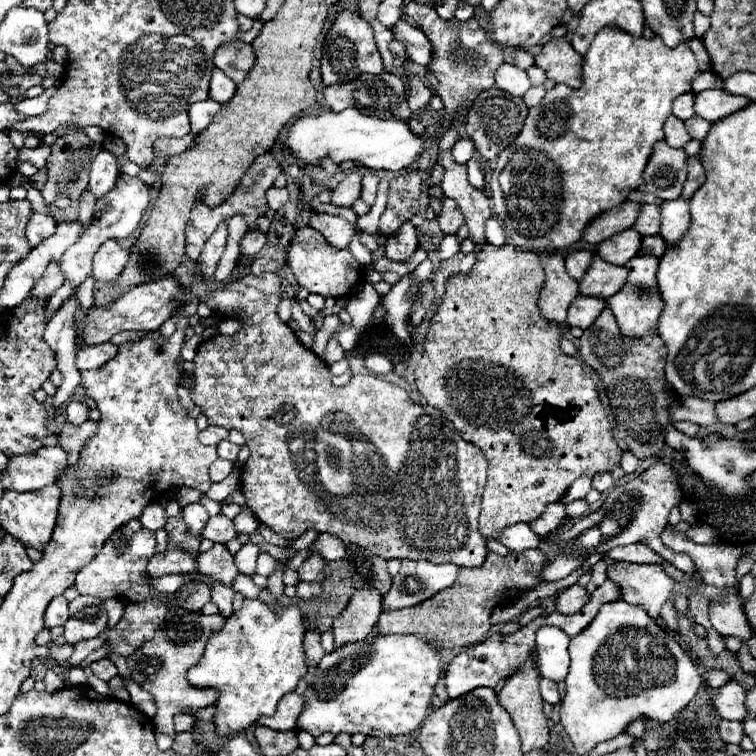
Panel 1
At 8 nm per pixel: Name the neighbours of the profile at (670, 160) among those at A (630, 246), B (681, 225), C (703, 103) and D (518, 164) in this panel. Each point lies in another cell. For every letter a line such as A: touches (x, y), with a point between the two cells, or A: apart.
A: apart
B: touches (671, 199)
C: apart
D: touches (648, 161)

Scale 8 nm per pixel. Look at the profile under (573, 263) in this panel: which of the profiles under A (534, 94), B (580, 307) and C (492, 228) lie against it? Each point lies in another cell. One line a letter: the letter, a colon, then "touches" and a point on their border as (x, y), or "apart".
A: apart
B: apart
C: apart

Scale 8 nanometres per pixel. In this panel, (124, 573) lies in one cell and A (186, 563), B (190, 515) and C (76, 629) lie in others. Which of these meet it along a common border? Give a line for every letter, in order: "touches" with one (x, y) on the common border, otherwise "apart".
A: touches (146, 567)
B: apart
C: touches (93, 595)

